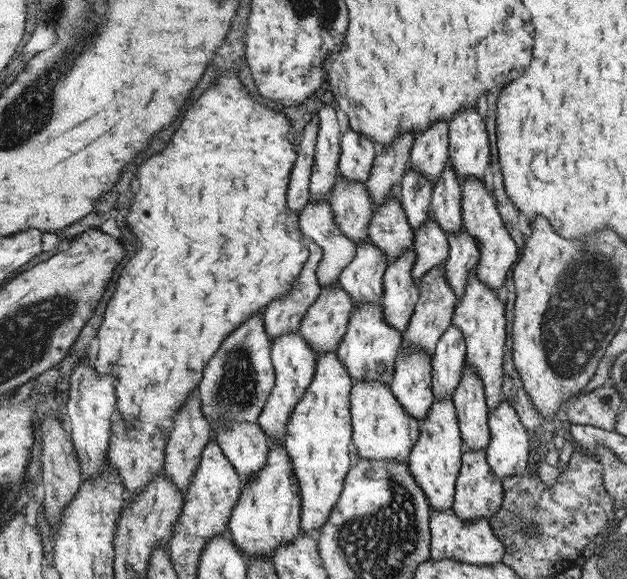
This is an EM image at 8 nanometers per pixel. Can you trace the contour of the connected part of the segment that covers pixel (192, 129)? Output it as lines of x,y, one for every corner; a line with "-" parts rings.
227,72
187,108
183,118
185,120
181,120
175,136
171,136
165,150
161,150
161,154
147,158
135,174
135,178
141,186
133,196
133,204
131,204
129,214
127,214
127,226
131,226
131,232
135,234
135,238
139,242
139,246
137,246
139,250
121,268
119,284
115,286
115,292
113,292
111,300
107,302
105,318
101,320
101,326
97,330
99,350
97,350
97,362
95,362
95,370
99,374
107,374
109,370
105,370
105,366
111,366
111,374
115,374
115,378
117,378
115,394
119,398
119,402
117,402
119,404
119,416
127,424
151,422
151,424
159,426
165,440
167,440
167,432
171,432
173,426
175,426
175,418
177,418
179,410
187,404
189,396
193,392
197,392
197,386
203,380
207,364
211,362
215,352
223,346
227,336
231,336
239,326
243,326
243,322
247,322
253,314
261,312
261,316
263,316
263,310
271,302
275,302
277,298
281,298
283,294
293,290
293,282
301,276
301,270
303,270
307,256
309,256
309,248
305,248
301,244
305,234
299,230
297,214
287,208
287,190
289,190
289,180
291,180
291,172
293,172
297,158
295,158
295,152
293,152
293,144
285,138
287,132
289,132
289,124
287,124
285,116
259,106
243,90
237,76
233,72

